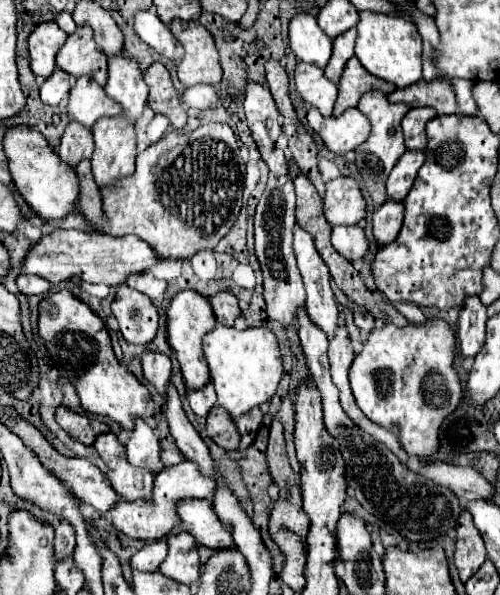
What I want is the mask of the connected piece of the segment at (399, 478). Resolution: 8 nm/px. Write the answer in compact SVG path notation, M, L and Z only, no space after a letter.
M299 311L297 319L299 319L299 341L301 341L301 349L303 349L307 367L309 367L309 375L311 375L313 387L317 387L321 393L323 423L329 435L333 435L341 445L341 455L345 459L345 481L347 481L347 487L355 491L355 499L371 515L381 519L391 529L399 531L407 541L425 543L425 541L443 537L443 533L447 533L449 527L457 525L457 519L463 511L459 499L449 489L439 487L407 471L383 443L375 441L371 435L367 435L361 427L357 427L347 417L347 413L339 405L339 391L333 385L331 375L329 375L327 335L309 321L305 311Z

